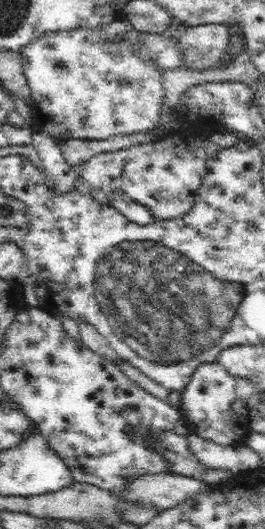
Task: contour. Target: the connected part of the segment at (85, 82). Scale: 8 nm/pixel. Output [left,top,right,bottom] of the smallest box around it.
[20,18,164,142]

